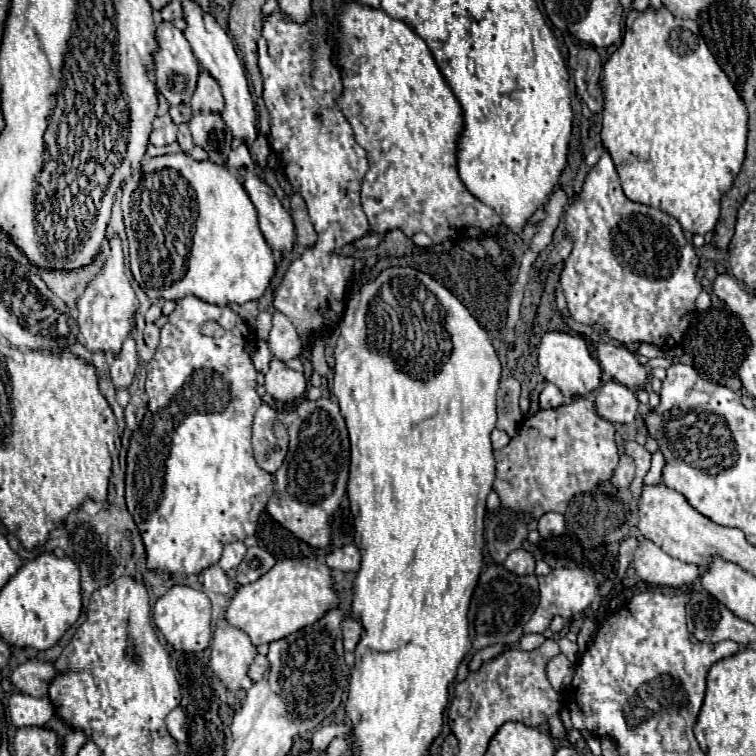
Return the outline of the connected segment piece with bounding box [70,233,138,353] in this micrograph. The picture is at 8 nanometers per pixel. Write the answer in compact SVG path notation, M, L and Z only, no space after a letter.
M114 233L110 237L110 255L100 267L98 275L86 285L82 295L78 295L76 305L72 311L80 335L84 337L84 345L94 353L94 351L104 351L104 353L116 353L122 347L122 341L126 339L130 331L130 317L138 309L138 299L128 283L128 277L124 273L124 253L120 245L120 237Z

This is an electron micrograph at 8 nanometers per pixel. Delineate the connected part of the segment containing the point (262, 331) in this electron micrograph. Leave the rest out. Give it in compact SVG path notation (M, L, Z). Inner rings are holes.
M268 311L258 313L256 323L254 323L254 331L256 331L256 335L258 335L260 339L266 339L268 333L270 333L270 327L272 327L272 313L268 313Z

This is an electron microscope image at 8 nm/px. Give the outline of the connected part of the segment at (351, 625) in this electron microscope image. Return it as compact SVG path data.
M346 617L342 621L342 637L344 637L344 649L346 651L354 651L358 639L360 639L360 633L362 633L362 625L352 619L352 617Z

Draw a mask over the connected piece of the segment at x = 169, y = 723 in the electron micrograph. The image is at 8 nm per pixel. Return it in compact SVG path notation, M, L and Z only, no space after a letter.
M176 707L168 717L166 717L166 727L170 731L170 735L178 741L184 743L186 741L186 715L180 707Z

